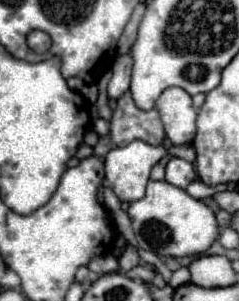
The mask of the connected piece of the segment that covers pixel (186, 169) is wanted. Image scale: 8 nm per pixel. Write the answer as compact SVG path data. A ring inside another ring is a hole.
M171 158L165 168L165 180L177 188L185 188L189 182L195 180L193 164L181 158Z

